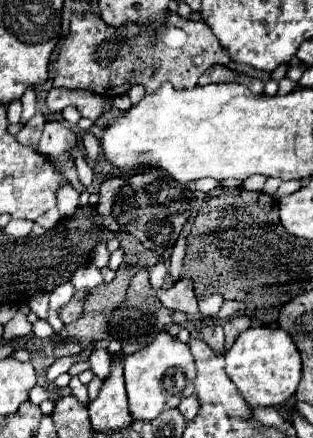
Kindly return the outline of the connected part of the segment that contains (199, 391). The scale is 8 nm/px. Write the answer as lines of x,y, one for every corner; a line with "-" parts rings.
201,335
189,341
189,349
195,357
195,395
199,405
223,405
229,417
253,419
253,411
245,405
245,399
225,373
223,355
211,349

